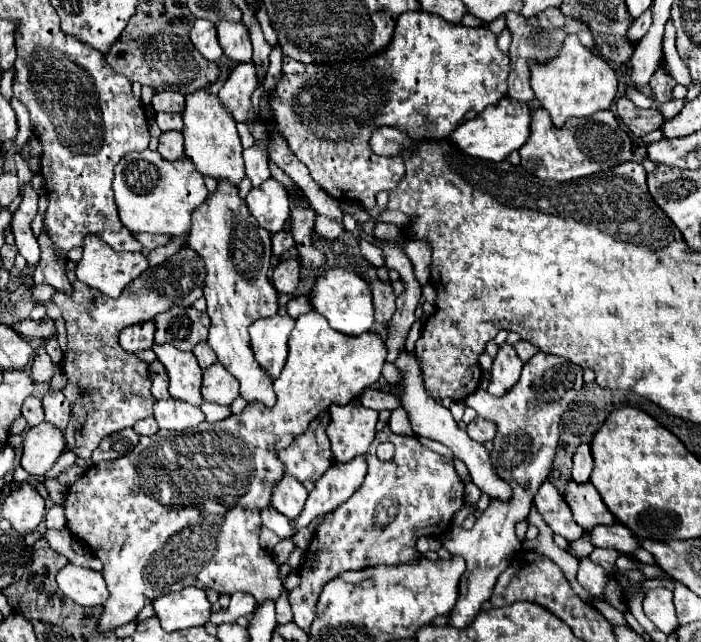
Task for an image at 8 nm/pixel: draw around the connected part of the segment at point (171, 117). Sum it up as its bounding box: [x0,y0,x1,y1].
[156,112,182,132]

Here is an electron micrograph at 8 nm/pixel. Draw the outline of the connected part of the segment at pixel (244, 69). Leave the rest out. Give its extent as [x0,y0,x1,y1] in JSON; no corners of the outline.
[218,64,256,124]

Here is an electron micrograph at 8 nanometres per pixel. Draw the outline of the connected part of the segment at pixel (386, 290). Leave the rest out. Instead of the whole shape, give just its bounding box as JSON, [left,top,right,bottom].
[372,282,396,324]

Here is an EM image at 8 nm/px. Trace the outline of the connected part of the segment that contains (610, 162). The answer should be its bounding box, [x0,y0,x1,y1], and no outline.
[520,108,632,180]

